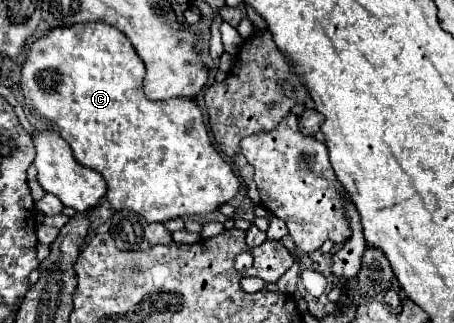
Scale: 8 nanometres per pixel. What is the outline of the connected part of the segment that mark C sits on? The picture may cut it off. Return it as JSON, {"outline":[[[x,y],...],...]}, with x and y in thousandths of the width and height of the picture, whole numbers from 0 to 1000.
{"outline":[[[178,71],[126,84],[64,146],[59,189],[51,195],[46,282],[55,319],[77,331],[108,375],[112,399],[152,443],[161,486],[227,542],[249,647],[293,647],[328,690],[465,666],[522,604],[531,567],[513,517],[465,449],[438,325],[407,300],[333,313],[315,288],[315,238],[319,201],[267,96],[236,71]]]}

